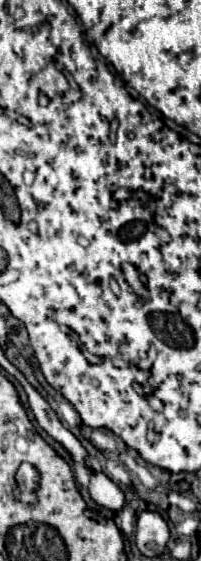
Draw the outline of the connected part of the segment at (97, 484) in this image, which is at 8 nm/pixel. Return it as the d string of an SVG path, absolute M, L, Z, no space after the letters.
M103 472L91 474L89 494L91 494L91 498L93 498L99 506L103 506L103 508L107 508L107 510L117 512L117 510L121 510L121 508L125 506L125 496L123 496L123 492L121 492L119 486L113 484Z

